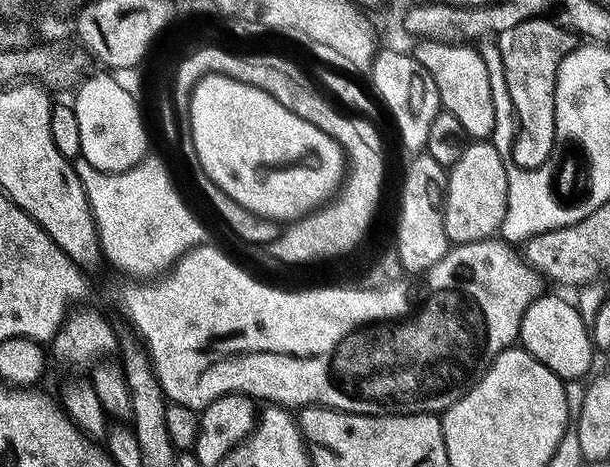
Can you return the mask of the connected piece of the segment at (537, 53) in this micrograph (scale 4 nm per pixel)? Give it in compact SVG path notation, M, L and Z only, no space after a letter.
M534 17L524 20L495 37L494 43L499 51L499 58L502 62L503 70L506 73L507 84L515 97L517 108L520 108L520 121L524 124L524 132L532 136L532 144L516 144L516 160L524 167L533 167L540 161L548 161L548 144L552 143L552 127L555 122L552 121L552 100L556 97L556 74L560 69L562 60L580 46L581 36L577 32L568 30L558 25L554 20L548 17Z

